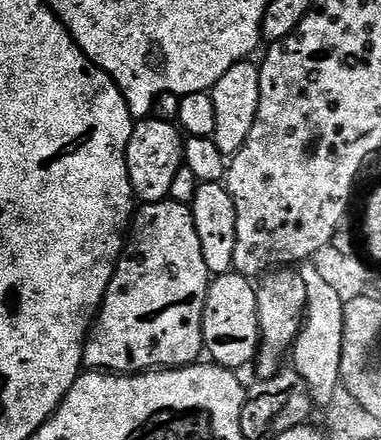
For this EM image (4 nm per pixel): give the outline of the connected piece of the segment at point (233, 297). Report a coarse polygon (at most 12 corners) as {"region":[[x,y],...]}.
{"region":[[230,273],[210,282],[203,341],[219,367],[259,355],[257,289]]}

